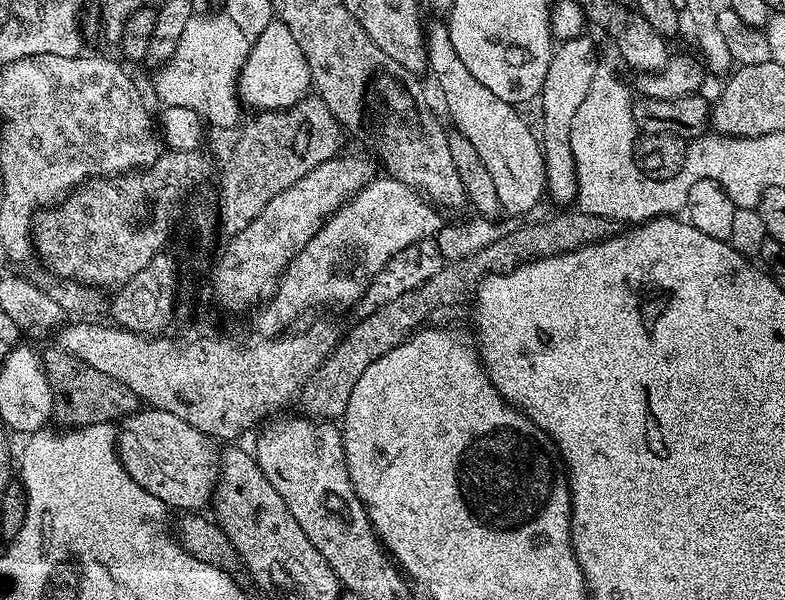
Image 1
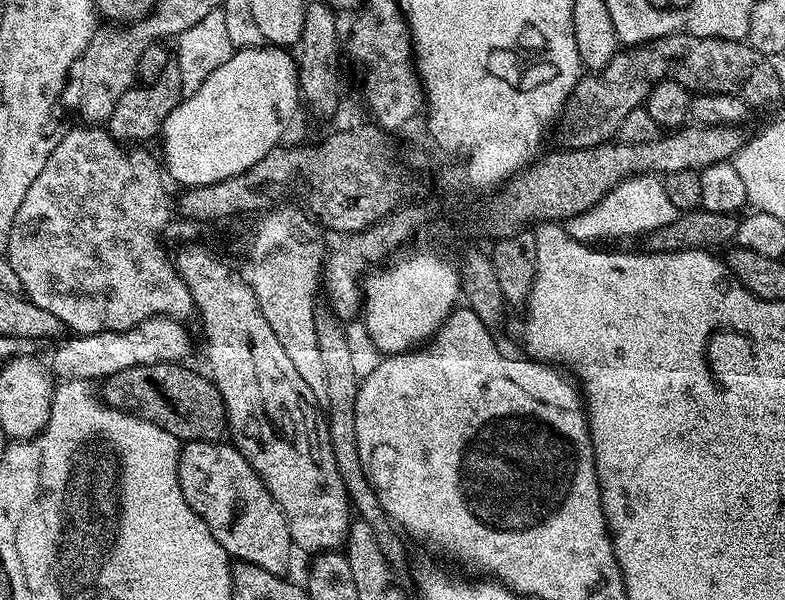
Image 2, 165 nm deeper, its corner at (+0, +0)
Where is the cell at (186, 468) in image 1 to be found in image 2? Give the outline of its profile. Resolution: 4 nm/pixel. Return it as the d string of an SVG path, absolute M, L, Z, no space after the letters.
M194 440L183 445L178 471L184 501L210 526L214 538L231 557L284 576L294 553L288 519L240 449L224 443Z

